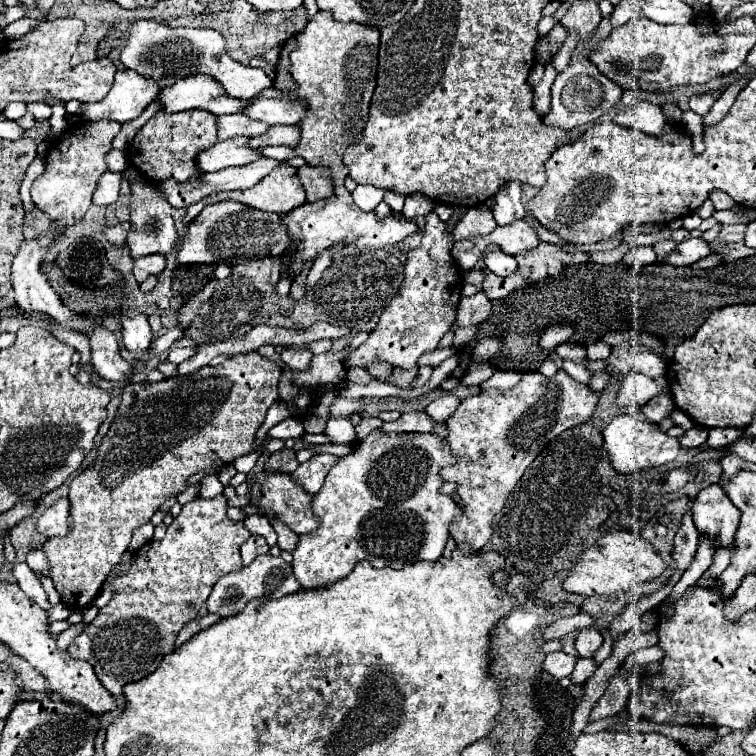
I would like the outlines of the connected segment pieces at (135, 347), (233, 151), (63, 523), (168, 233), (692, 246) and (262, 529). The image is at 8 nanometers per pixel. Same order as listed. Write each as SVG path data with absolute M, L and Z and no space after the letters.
M138 314L134 318L122 320L122 342L124 342L126 350L130 350L134 354L150 348L152 330L150 330L146 314Z
M236 136L236 138L222 140L214 144L214 148L200 152L200 156L196 158L196 164L204 172L218 172L222 168L250 164L260 158L260 152L250 148L248 142L250 142L250 136Z
M60 498L56 500L50 508L46 508L42 512L42 516L36 520L36 530L44 536L44 538L52 538L52 536L64 536L68 532L68 512L70 512L70 504L68 498Z
M130 178L128 186L130 186L130 224L132 226L128 230L126 246L130 248L130 256L132 258L140 258L148 254L170 256L178 244L178 232L172 218L172 206L158 189L140 178Z
M690 238L680 242L666 262L670 262L672 266L690 266L710 254L712 254L712 248L704 238Z
M260 514L246 516L244 526L246 526L252 534L260 534L260 536L264 536L266 542L268 542L268 546L274 546L274 544L276 544L276 532L274 532L274 528L272 528L272 524L268 522L266 516L260 516Z

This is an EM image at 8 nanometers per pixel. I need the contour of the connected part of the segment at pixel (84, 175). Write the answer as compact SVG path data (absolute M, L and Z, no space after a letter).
M114 120L84 122L68 128L60 140L52 140L46 156L46 172L32 184L32 200L52 220L64 226L72 226L92 204L92 194L102 172L106 172L104 156L112 148L112 138L118 134L120 124Z

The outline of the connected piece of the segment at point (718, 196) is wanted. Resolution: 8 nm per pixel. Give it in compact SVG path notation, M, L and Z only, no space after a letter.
M714 190L714 192L710 192L710 200L714 202L714 208L716 210L728 210L728 208L732 208L736 202L726 194L726 192L722 192L722 190Z

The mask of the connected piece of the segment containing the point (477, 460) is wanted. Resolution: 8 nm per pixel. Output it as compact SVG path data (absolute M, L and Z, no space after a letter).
M558 370L552 378L540 372L524 372L520 382L508 390L484 390L478 396L462 400L458 410L446 422L448 444L454 456L466 456L454 466L442 468L440 476L458 484L458 496L464 502L462 520L452 524L452 538L462 546L468 544L474 552L480 550L492 536L492 520L506 502L506 496L518 484L520 476L540 454L546 440L560 432L586 422L596 404L600 392L590 390L588 384L576 382L564 370Z

